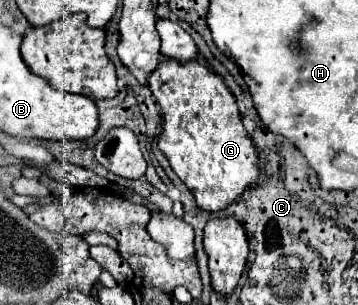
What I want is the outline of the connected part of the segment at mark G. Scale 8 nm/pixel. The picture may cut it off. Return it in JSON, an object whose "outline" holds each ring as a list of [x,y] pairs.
{"outline":[[[164,56],[158,68],[148,78],[148,88],[156,96],[156,102],[162,110],[162,134],[158,140],[158,148],[168,158],[174,174],[188,186],[194,194],[196,204],[208,212],[218,212],[226,208],[232,200],[238,198],[250,184],[258,178],[258,152],[254,148],[252,138],[246,134],[236,98],[224,78],[210,70],[206,64],[192,60],[188,64],[180,64],[180,60],[172,60]]]}

